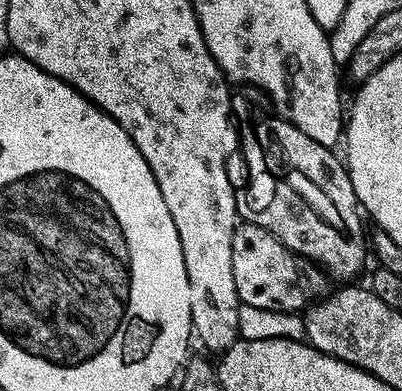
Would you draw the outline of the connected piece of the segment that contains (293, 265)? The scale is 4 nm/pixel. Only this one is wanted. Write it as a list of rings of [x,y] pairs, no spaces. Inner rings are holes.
[[[250,224],[240,225],[235,232],[233,276],[237,280],[240,303],[244,306],[264,309],[265,312],[299,314],[306,311],[312,304],[326,298],[329,293],[328,279],[320,267],[316,266],[308,258],[303,258],[300,254],[291,253],[288,246],[281,244],[269,232],[265,232],[265,228]]]

